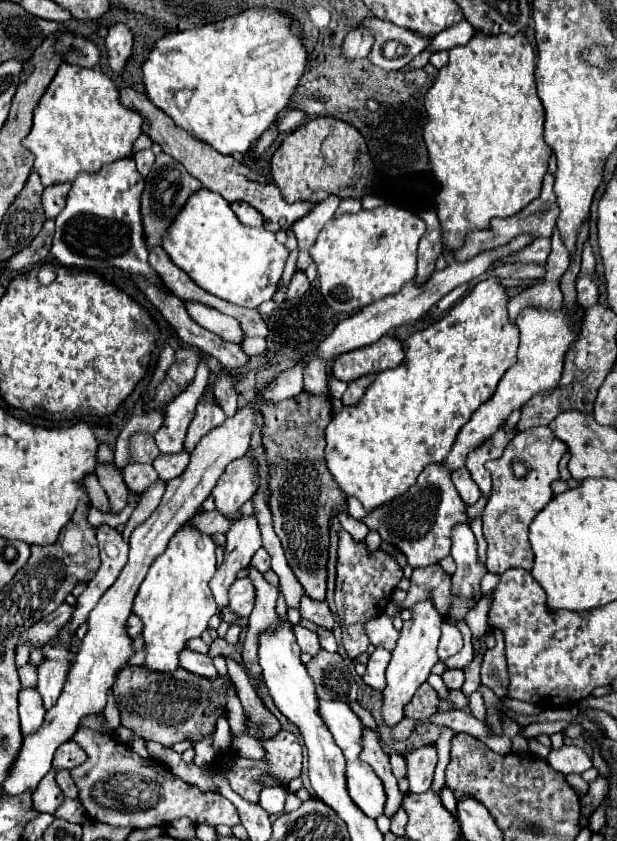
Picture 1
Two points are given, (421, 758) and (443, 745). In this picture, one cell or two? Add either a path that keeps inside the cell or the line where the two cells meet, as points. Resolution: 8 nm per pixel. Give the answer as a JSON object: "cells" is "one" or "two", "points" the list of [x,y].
{"cells":"two","points":[[431,788],[434,780],[434,772],[438,762],[438,751],[436,744]]}

